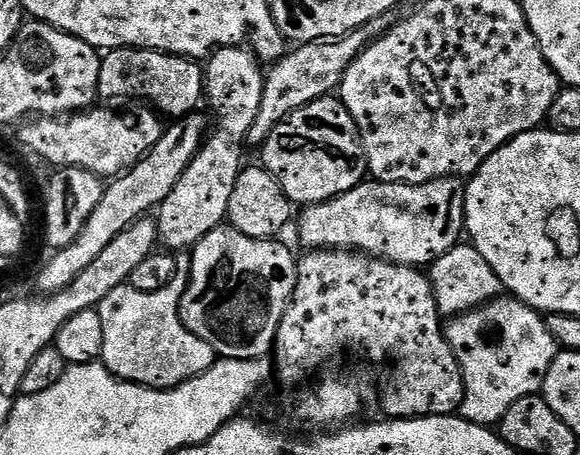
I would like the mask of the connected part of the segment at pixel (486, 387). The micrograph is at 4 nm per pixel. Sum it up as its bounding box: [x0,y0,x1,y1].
[445,297,561,426]

